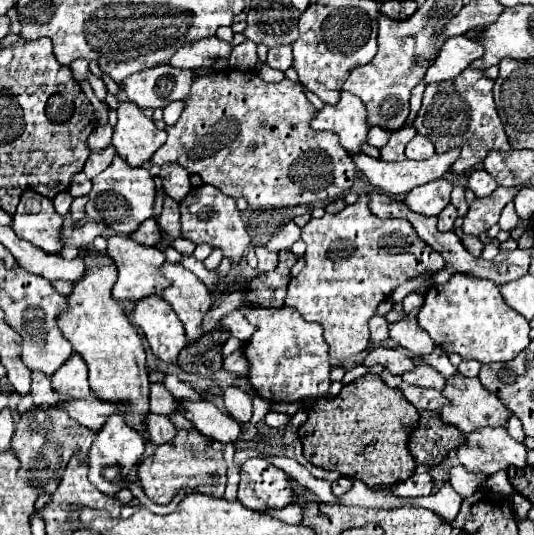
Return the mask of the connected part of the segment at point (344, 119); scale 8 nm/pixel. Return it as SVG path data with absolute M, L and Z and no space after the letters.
M341 91L341 101L337 105L325 105L317 111L311 127L317 131L337 133L341 147L351 155L361 153L361 145L367 143L367 133L371 129L363 101L347 91Z

